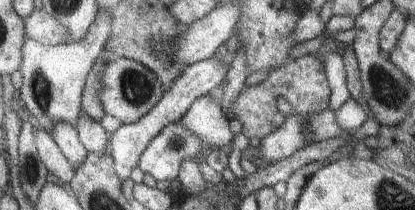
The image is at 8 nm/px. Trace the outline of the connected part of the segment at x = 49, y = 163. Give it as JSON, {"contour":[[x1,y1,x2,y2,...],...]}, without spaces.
{"contour":[[34,123,34,141,37,142,38,153,48,172,68,186,74,180,77,168,66,158,51,135,36,123]]}

